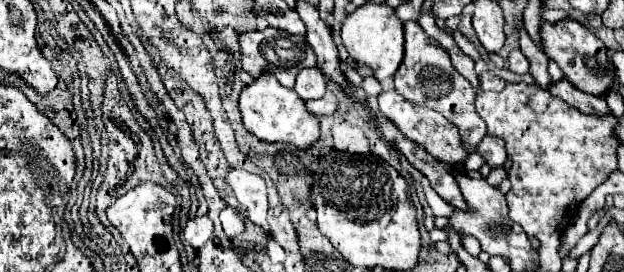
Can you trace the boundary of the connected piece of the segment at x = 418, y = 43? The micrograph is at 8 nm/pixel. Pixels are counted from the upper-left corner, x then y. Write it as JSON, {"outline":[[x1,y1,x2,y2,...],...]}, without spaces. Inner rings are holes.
{"outline":[[405,21,403,25,405,25,405,57,395,73,397,93,401,93,405,99,409,99,415,105,423,105,439,111,453,125,457,125,463,145,467,149,473,149,485,137,487,131,485,121,475,111,477,91,471,87,469,81,465,81,465,77,461,77,453,69,449,55,437,43,433,43,415,21]]}

